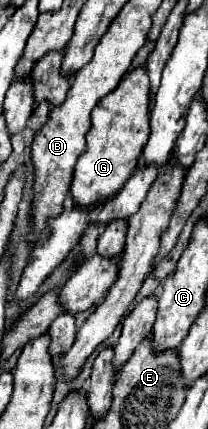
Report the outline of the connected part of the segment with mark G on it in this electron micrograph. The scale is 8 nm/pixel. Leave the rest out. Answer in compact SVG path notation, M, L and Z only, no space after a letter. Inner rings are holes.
M140 65L132 69L120 85L92 111L92 129L86 135L88 149L80 155L70 191L74 195L74 203L86 207L100 199L114 197L124 183L128 181L132 169L138 165L144 143L150 135L150 79L148 69Z

